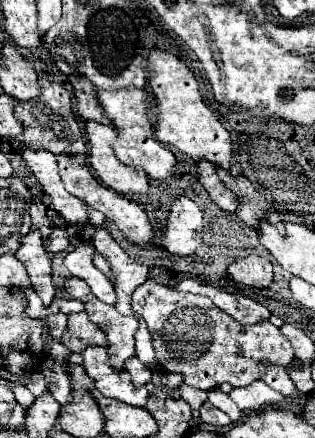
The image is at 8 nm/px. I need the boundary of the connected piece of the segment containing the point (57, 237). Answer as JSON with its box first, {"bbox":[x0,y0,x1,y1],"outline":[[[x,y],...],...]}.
{"bbox":[47,226,69,254],"outline":[[[53,226],[53,232],[47,240],[47,252],[55,254],[55,252],[63,252],[69,248],[69,234],[65,228],[59,228],[59,226]]]}

